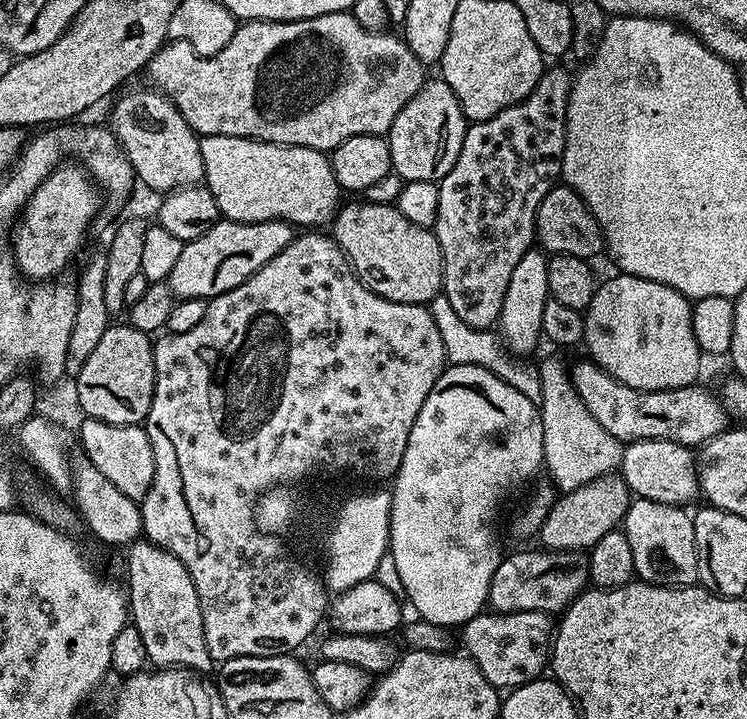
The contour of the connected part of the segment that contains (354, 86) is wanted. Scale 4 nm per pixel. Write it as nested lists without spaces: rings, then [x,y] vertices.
[[[351,11],[335,12],[334,14],[322,14],[318,18],[309,20],[250,20],[241,23],[237,27],[234,38],[218,50],[213,56],[200,56],[192,49],[190,42],[173,40],[165,43],[157,52],[150,65],[150,73],[156,79],[155,87],[163,92],[172,105],[180,111],[182,118],[201,137],[205,136],[241,136],[251,140],[264,140],[268,144],[293,144],[303,148],[313,148],[325,154],[331,153],[333,148],[346,142],[346,138],[355,136],[384,136],[390,130],[394,118],[398,118],[398,112],[414,94],[424,85],[426,79],[426,66],[416,57],[414,50],[399,35],[391,36],[388,30],[373,30],[363,28],[356,21]]]

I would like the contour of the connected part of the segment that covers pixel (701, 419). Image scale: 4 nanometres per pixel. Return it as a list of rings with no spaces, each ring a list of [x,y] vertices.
[[[583,359],[570,368],[574,390],[594,420],[621,442],[672,440],[676,444],[699,446],[729,427],[730,420],[723,405],[700,386],[643,392],[614,379],[591,359]]]

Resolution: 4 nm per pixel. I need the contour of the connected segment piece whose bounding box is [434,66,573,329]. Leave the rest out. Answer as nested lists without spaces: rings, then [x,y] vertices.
[[[545,67],[544,73],[540,75],[540,80],[534,86],[534,90],[527,98],[520,100],[514,106],[502,110],[494,118],[489,120],[478,120],[469,123],[468,130],[464,134],[462,150],[450,170],[443,180],[439,181],[438,187],[438,218],[436,219],[435,233],[442,250],[442,262],[444,263],[444,287],[443,294],[450,300],[450,305],[454,308],[458,317],[462,318],[468,326],[480,329],[491,329],[500,319],[502,302],[506,298],[506,286],[510,286],[510,278],[514,275],[514,266],[522,262],[522,254],[526,254],[534,244],[536,234],[536,211],[542,202],[542,198],[548,193],[554,178],[560,176],[560,163],[564,157],[564,139],[566,138],[566,126],[568,125],[568,93],[572,90],[573,77],[568,76],[564,68]]]

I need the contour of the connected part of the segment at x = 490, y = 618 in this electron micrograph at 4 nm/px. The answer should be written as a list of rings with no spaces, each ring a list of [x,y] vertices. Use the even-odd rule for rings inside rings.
[[[491,610],[481,611],[479,616],[470,618],[462,626],[464,640],[462,636],[463,651],[482,670],[486,682],[490,682],[497,690],[511,690],[529,684],[531,680],[537,679],[540,672],[545,671],[550,660],[550,637],[554,632],[554,624],[550,621],[547,612],[493,612]]]

